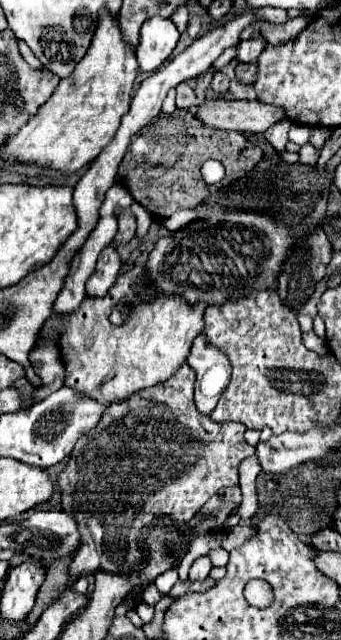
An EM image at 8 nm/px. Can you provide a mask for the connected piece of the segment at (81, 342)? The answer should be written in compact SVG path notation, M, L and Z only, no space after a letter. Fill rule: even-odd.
M133 267L117 277L117 283L105 297L83 299L79 311L71 315L51 315L41 337L59 341L67 371L65 385L109 405L169 379L187 359L193 339L203 331L205 309L207 303L187 307L187 303L175 299L175 295L155 295L155 299L151 299L145 267ZM119 303L129 307L129 315L115 327L107 315L111 315L111 307Z

